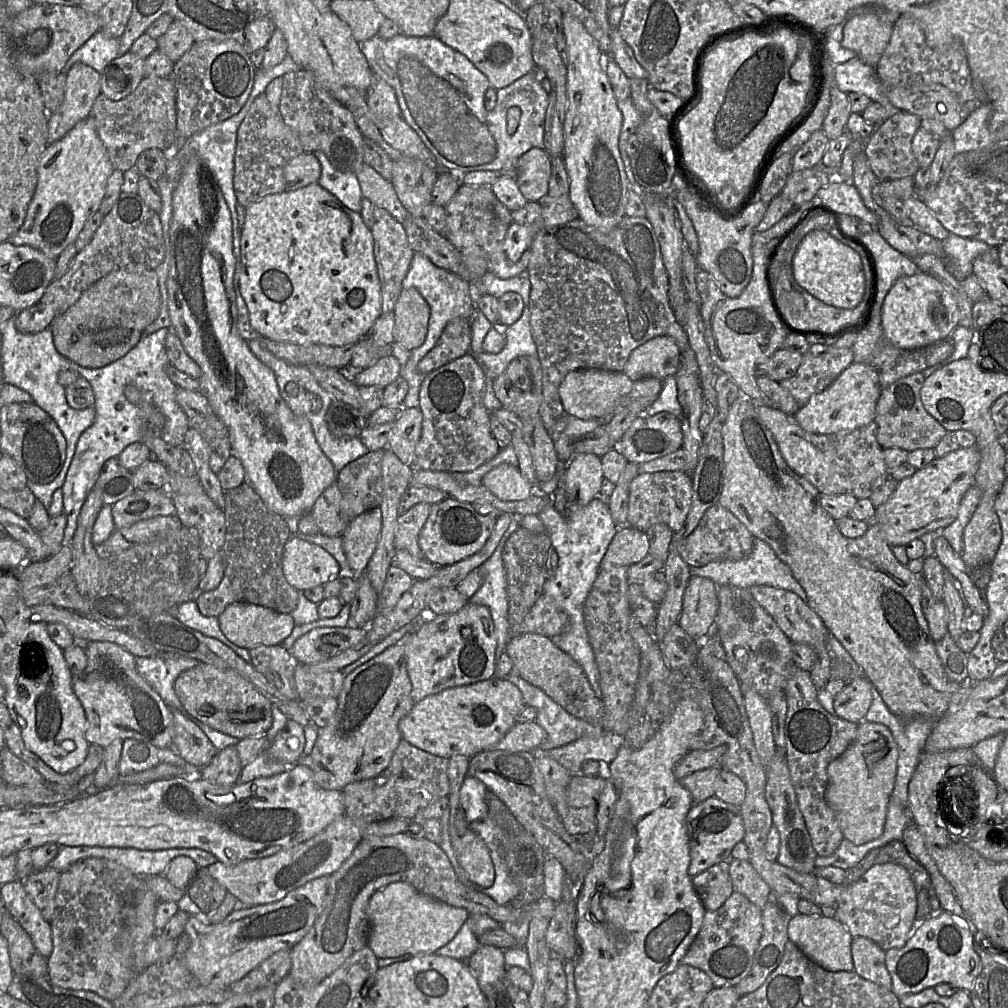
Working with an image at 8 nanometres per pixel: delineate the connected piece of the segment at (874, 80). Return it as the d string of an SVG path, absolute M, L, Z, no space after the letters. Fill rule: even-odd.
M857 56L835 66L835 85L846 94L859 93L881 104L888 118L900 111L888 99L886 88L879 81L875 67L867 65Z

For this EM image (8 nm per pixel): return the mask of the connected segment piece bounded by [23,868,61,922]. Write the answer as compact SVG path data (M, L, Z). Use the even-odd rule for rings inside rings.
M46 868L38 872L33 871L23 882L27 894L48 922L51 922L54 915L60 874L56 870Z

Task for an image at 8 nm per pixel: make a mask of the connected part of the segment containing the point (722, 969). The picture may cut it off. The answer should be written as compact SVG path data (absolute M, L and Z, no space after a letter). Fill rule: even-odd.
M734 892L719 909L705 912L702 927L680 964L690 965L703 971L711 979L714 988L736 986L750 972L762 929L762 910L744 895Z

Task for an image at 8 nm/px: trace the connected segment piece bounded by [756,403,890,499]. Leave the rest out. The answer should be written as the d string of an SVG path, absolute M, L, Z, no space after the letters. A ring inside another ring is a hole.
M756 403L756 408L758 416L773 434L787 465L809 481L820 495L851 494L856 499L870 498L873 492L889 478L890 470L884 461L883 448L876 439L877 425L874 421L851 432L822 435L803 430L794 415L785 414L763 403Z

